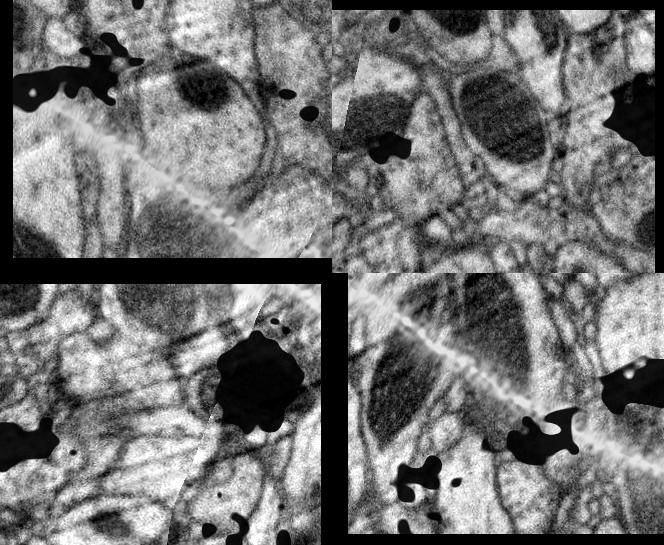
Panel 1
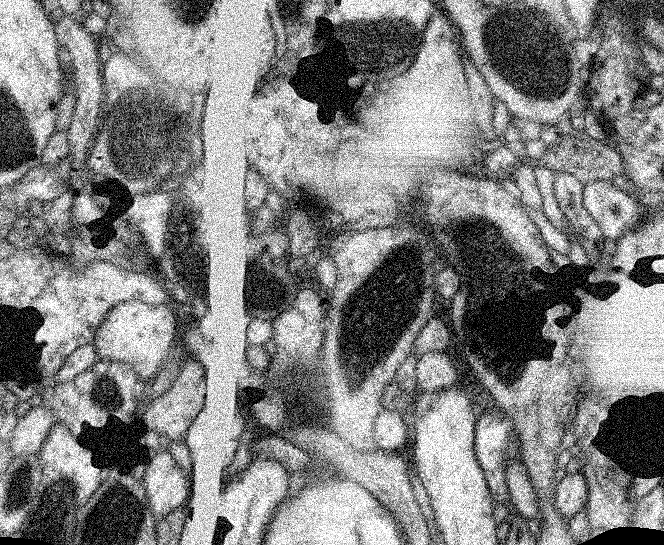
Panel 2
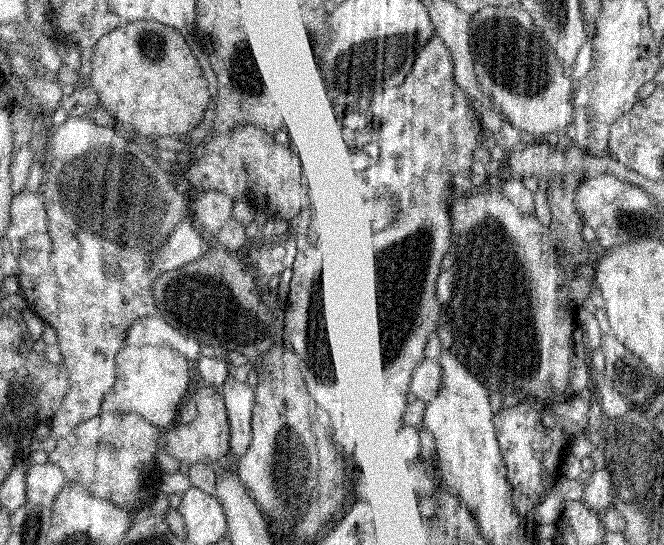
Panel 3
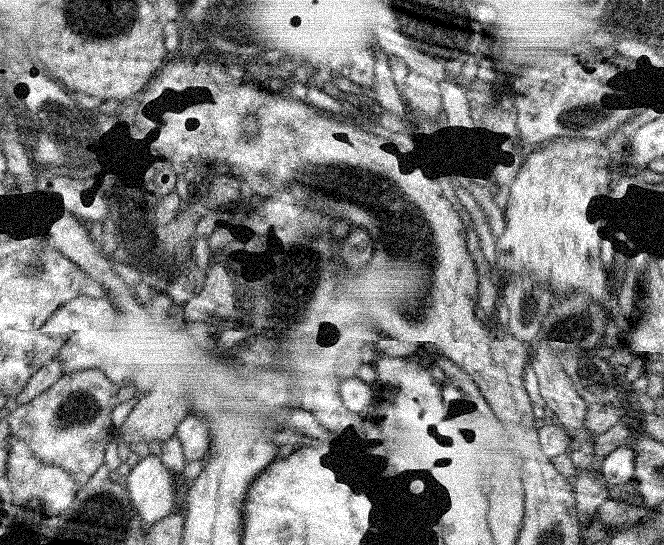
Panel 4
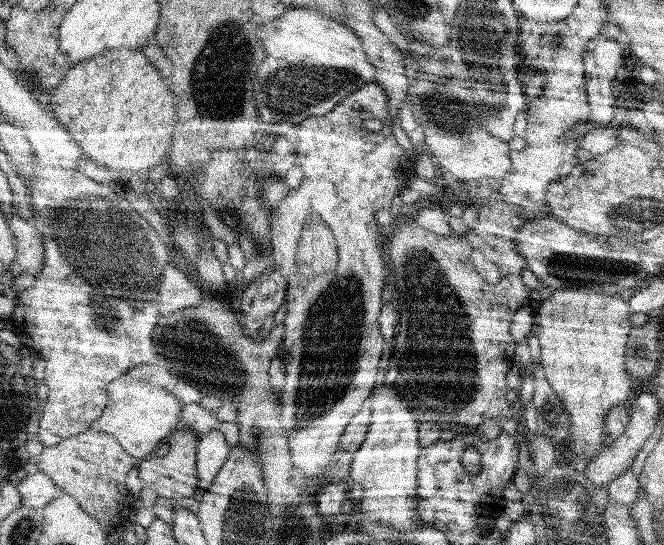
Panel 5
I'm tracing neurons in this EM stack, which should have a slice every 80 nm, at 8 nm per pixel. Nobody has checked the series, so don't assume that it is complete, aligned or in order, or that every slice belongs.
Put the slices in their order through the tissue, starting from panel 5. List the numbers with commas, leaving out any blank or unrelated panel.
5, 3, 1, 2, 4

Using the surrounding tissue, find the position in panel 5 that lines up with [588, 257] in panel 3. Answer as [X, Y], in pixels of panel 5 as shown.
[520, 295]

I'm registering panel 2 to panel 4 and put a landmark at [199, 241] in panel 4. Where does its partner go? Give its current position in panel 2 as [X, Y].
[284, 266]

